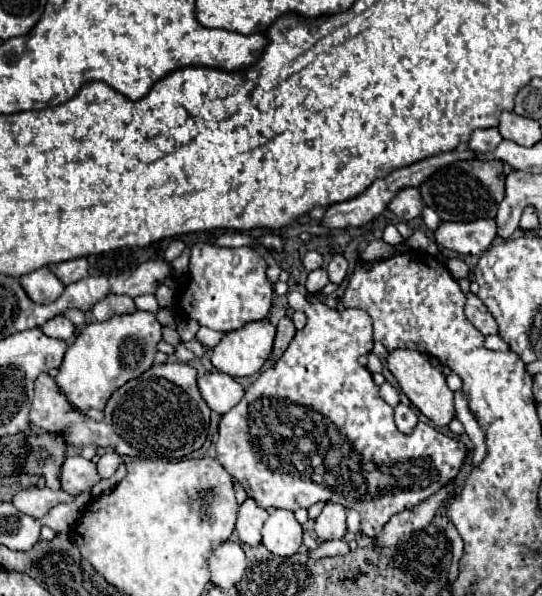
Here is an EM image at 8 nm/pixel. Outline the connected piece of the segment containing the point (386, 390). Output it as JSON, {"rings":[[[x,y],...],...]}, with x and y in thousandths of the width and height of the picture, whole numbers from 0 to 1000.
{"rings":[[[714,639],[699,649],[699,663],[703,663],[721,683],[729,683],[729,680],[736,676],[736,659],[732,659],[732,653],[729,653],[725,646],[718,646]]]}

